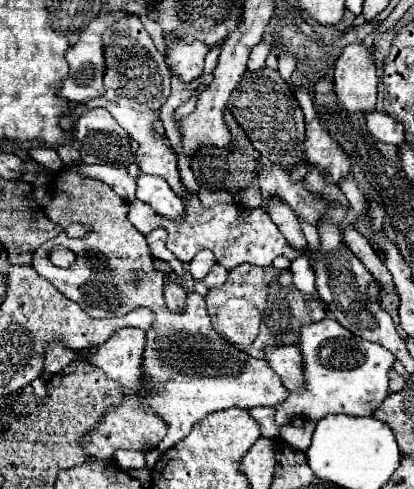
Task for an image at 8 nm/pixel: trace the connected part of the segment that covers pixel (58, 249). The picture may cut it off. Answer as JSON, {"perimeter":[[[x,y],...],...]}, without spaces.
{"perimeter":[[[54,246],[54,248],[50,250],[50,260],[52,260],[54,266],[68,268],[68,266],[72,266],[72,262],[74,262],[74,252],[70,252],[70,250],[64,248],[64,246]]]}

